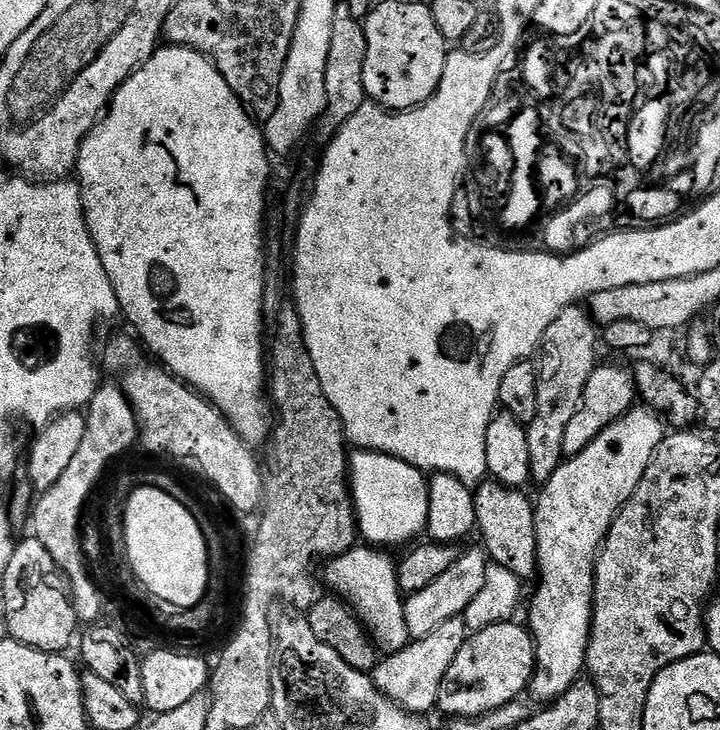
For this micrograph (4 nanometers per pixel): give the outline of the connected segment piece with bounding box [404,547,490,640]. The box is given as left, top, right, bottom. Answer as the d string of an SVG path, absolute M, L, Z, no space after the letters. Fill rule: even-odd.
M479 547L476 548L470 549L469 552L461 551L456 557L454 566L450 566L446 574L438 574L438 578L430 582L426 590L413 592L404 600L406 626L412 640L421 640L426 634L434 634L434 630L438 630L442 622L463 617L464 611L482 588L490 563L487 555Z

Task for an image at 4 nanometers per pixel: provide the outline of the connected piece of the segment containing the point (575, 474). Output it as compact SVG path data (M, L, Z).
M634 406L620 420L606 426L584 450L560 463L558 470L554 470L552 477L539 489L540 497L535 497L540 585L532 596L532 609L528 612L526 624L536 644L536 669L532 675L530 696L544 700L540 702L557 700L573 682L581 679L585 671L588 636L592 633L596 554L604 544L620 507L632 497L638 482L642 482L642 474L646 474L646 466L650 466L652 455L665 435L665 421L657 413L647 406Z

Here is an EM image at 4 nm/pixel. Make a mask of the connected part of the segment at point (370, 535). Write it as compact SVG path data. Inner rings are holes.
M353 451L350 456L350 491L359 535L363 539L365 536L368 539L365 541L369 545L379 546L384 550L392 550L395 544L409 543L408 545L411 545L417 538L423 537L428 526L428 515L430 514L428 482L429 477L425 473L398 458L387 456L381 452Z

